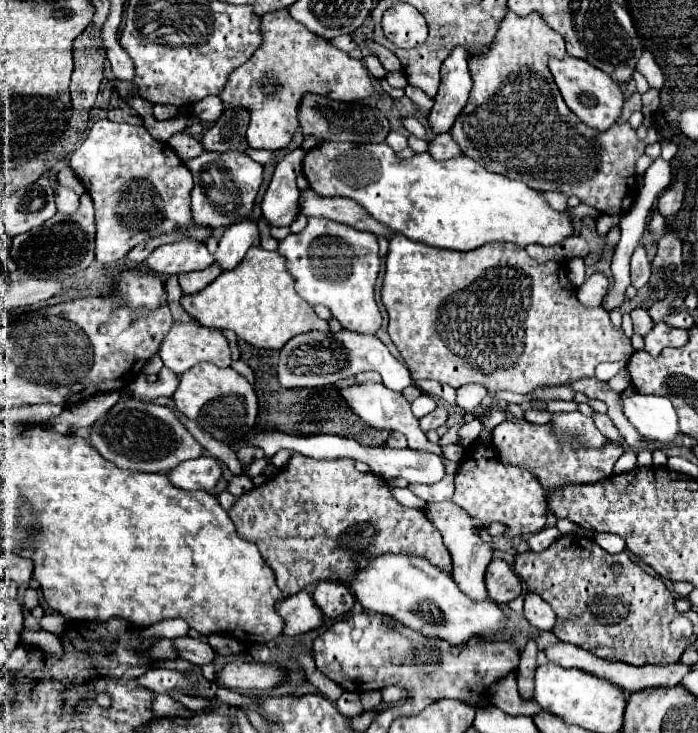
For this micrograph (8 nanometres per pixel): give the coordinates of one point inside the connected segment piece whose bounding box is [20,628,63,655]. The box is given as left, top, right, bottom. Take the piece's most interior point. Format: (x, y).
(50, 642)

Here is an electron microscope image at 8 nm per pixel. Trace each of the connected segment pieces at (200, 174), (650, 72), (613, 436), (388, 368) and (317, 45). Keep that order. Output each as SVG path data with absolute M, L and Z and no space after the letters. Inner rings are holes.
M203 151L199 157L187 161L187 167L195 179L195 187L191 191L191 205L193 205L193 219L197 223L207 225L211 229L219 229L249 217L255 195L263 181L263 165L247 157L243 151L225 151L225 153Z
M645 51L645 53L641 55L641 59L639 59L639 63L637 63L637 71L645 75L645 79L649 81L649 87L653 87L653 89L661 89L661 87L663 87L665 77L663 77L659 65L655 63L655 59L653 59L653 55L651 55L649 51Z
M593 413L593 421L595 421L595 427L609 439L609 441L615 441L615 443L619 443L619 439L621 439L621 433L619 433L619 429L613 425L613 421L609 419L609 417L605 417L605 415L599 415L599 413Z
M341 329L337 333L301 333L285 343L277 365L279 383L291 389L335 385L335 381L355 377L361 371L377 371L383 377L383 383L393 391L403 391L413 383L409 369L401 361L397 361L375 335L357 335L349 329Z
M277 9L261 17L261 33L263 33L263 45L251 55L251 59L235 69L227 83L225 89L219 93L223 107L225 109L249 109L251 121L247 127L247 143L253 149L283 149L289 145L293 133L297 131L297 107L301 105L303 93L315 93L329 97L333 101L355 101L355 99L365 99L373 95L373 79L367 77L367 71L361 61L349 57L345 51L337 49L331 41L321 39L319 35L313 35L303 23L297 23L291 15L289 9Z

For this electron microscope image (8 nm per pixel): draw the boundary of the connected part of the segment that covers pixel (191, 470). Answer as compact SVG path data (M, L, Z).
M201 455L197 459L189 459L177 465L173 471L167 473L167 477L179 489L211 491L221 477L221 467L211 455Z

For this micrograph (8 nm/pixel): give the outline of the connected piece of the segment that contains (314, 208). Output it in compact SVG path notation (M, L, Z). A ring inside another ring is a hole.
M311 189L301 191L301 213L305 217L325 217L333 219L337 223L375 233L379 237L391 239L395 231L389 231L389 227L381 225L377 219L373 219L365 209L361 209L359 203L345 197L321 197L313 193Z

